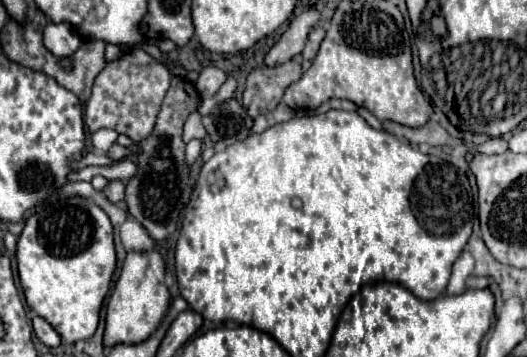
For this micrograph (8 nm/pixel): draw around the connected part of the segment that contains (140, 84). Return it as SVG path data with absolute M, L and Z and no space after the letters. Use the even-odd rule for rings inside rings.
M131 49L131 53L125 53L125 63L123 59L107 63L105 69L97 75L93 83L93 95L85 105L87 131L95 133L97 129L107 127L115 129L119 135L127 135L131 141L143 141L155 127L155 119L169 89L169 81L169 69L143 49Z

